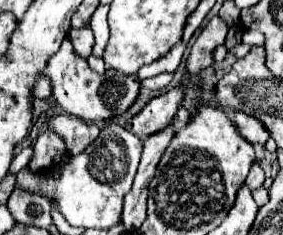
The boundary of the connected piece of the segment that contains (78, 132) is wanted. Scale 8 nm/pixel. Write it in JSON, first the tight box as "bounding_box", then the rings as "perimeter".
{"bounding_box":[47,116,99,154],"perimeter":[[[51,116],[47,120],[47,128],[57,132],[65,140],[69,154],[77,154],[81,148],[87,148],[99,136],[97,124],[73,116]]]}

